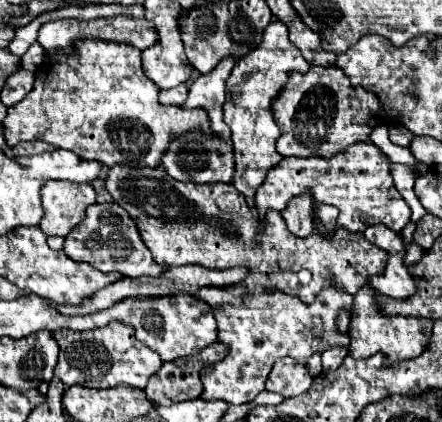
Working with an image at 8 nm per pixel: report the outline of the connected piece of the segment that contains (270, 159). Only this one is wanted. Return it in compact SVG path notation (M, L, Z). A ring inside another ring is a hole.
M272 22L262 34L262 42L246 56L242 56L226 82L226 102L224 102L224 122L232 130L234 142L234 176L230 180L236 186L248 206L254 206L256 186L260 186L270 168L278 166L282 156L276 152L276 140L280 130L270 114L270 100L278 94L278 88L286 84L286 78L292 70L306 72L310 64L302 58L300 50L288 40L288 28L282 22Z

